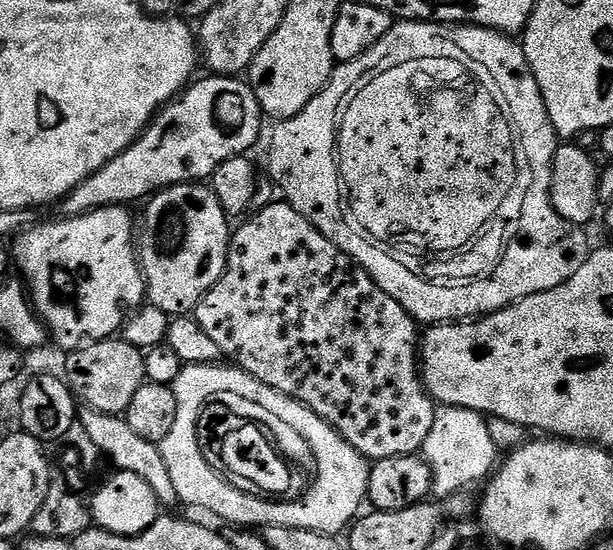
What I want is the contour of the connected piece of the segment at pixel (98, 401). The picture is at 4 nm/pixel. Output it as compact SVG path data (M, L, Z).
M122 338L85 343L69 351L64 360L62 379L85 409L107 416L123 417L134 394L144 385L144 352Z

